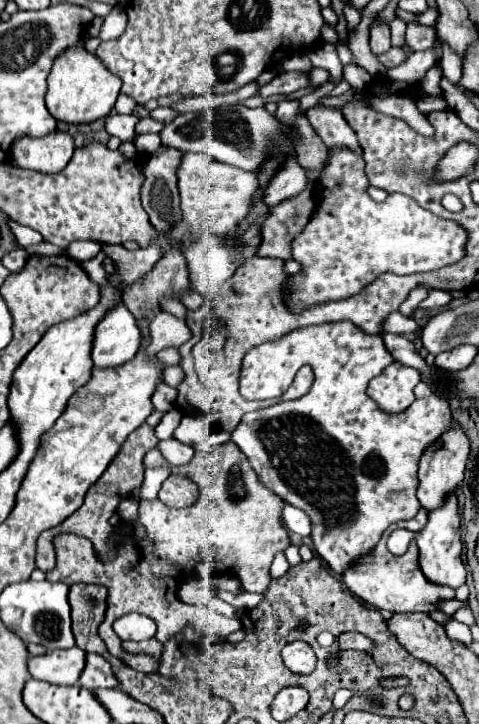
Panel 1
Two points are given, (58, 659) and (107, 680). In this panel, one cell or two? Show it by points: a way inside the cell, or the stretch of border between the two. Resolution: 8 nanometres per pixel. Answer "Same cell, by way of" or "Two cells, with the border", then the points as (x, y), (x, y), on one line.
Two cells, with the border (78, 685), (79, 678), (81, 677), (81, 674), (83, 673), (83, 668), (85, 667), (84, 659), (86, 653)

